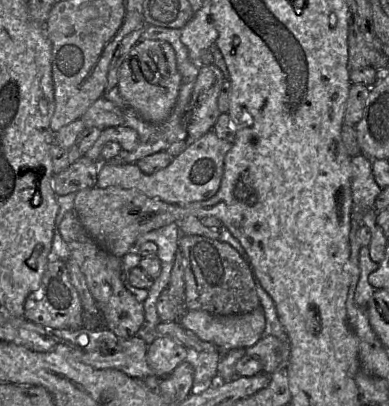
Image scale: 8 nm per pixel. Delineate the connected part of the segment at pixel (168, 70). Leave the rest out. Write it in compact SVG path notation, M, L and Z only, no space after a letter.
M161 40L136 43L120 66L118 81L120 96L142 119L153 124L164 122L176 104L181 86L174 49Z

